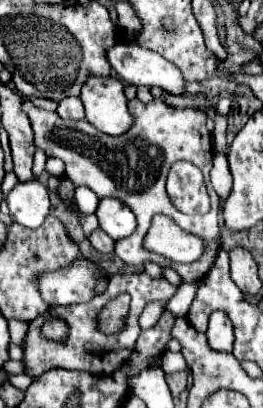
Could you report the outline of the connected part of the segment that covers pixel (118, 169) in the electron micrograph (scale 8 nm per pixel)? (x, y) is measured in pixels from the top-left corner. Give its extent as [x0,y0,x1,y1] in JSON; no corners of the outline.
[27,100,219,282]

